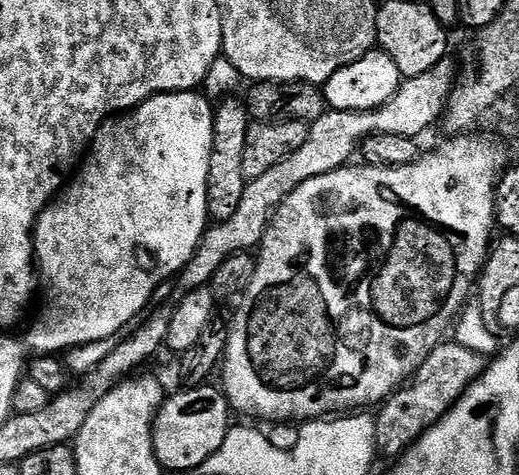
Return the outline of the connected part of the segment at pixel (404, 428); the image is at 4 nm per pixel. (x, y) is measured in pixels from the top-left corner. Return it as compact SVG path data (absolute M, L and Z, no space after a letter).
M437 345L435 351L427 355L427 359L413 374L408 384L398 389L380 406L381 414L377 413L375 417L378 450L382 454L385 452L390 459L400 457L467 392L469 386L484 373L486 364L486 358L482 354L462 345Z

